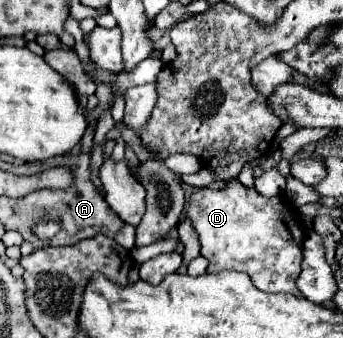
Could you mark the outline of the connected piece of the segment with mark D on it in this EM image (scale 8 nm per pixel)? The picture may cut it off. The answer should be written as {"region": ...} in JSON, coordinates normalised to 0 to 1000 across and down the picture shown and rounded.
{"region":[[[685,536],[650,559],[580,559],[569,577],[557,577],[539,636],[557,654],[569,689],[580,695],[586,754],[609,772],[603,808],[638,808],[650,796],[708,802],[732,820],[738,843],[773,867],[872,873],[860,831],[878,808],[878,766],[883,766],[878,713],[889,701],[889,666],[883,666],[872,630],[866,630],[866,648],[854,642],[831,583],[784,589],[784,583],[749,571],[743,553],[714,559],[697,536]]]}

